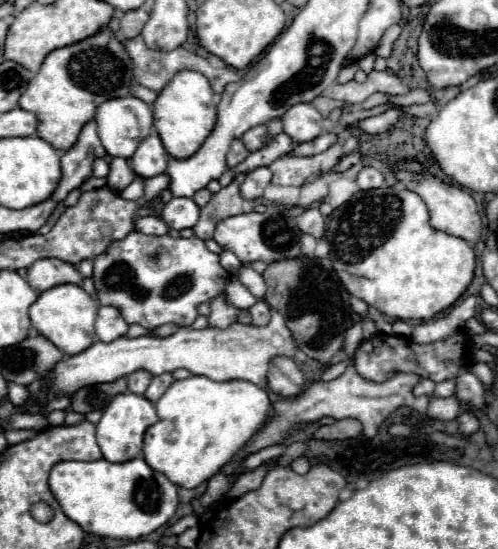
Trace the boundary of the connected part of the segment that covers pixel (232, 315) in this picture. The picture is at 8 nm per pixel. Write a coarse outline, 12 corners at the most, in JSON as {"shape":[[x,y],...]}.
{"shape":[[225,294],[209,302],[209,326],[227,328],[241,312]]}

